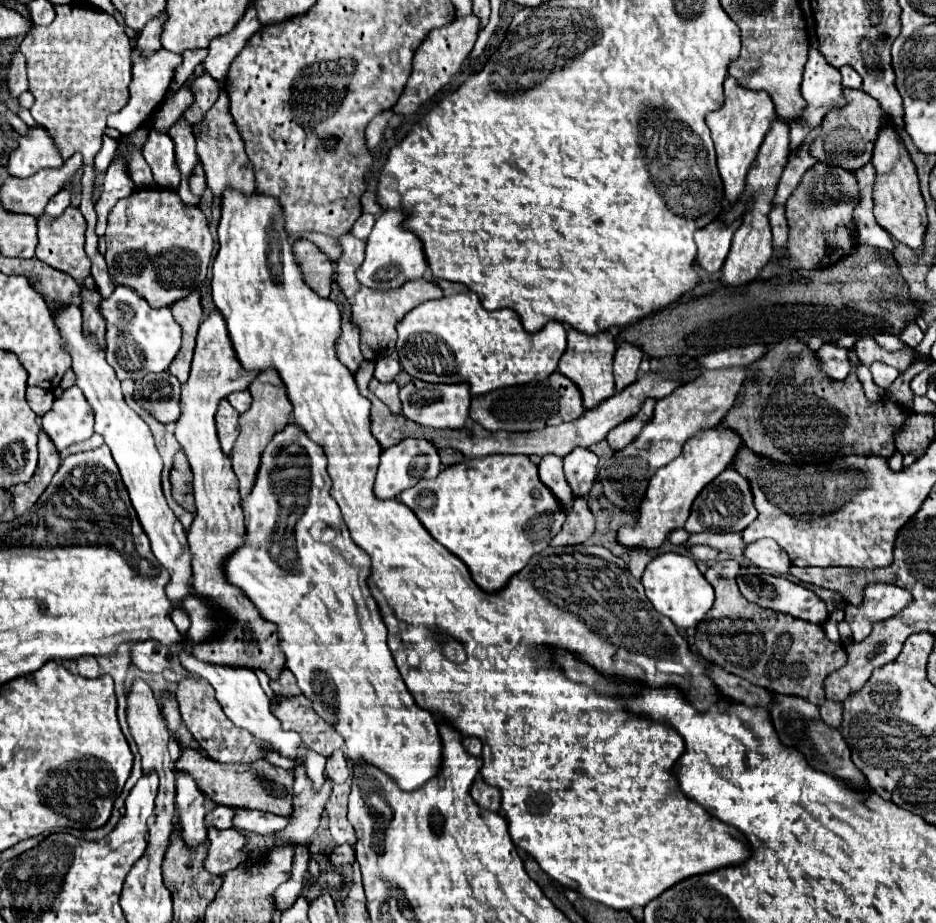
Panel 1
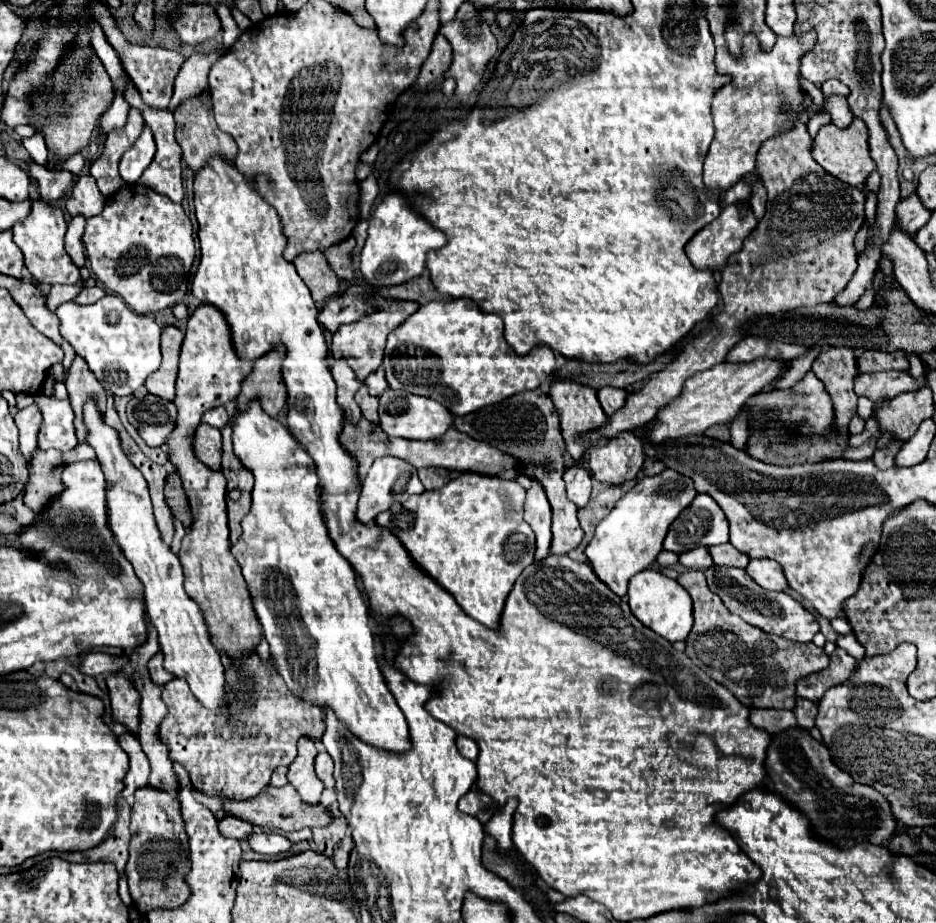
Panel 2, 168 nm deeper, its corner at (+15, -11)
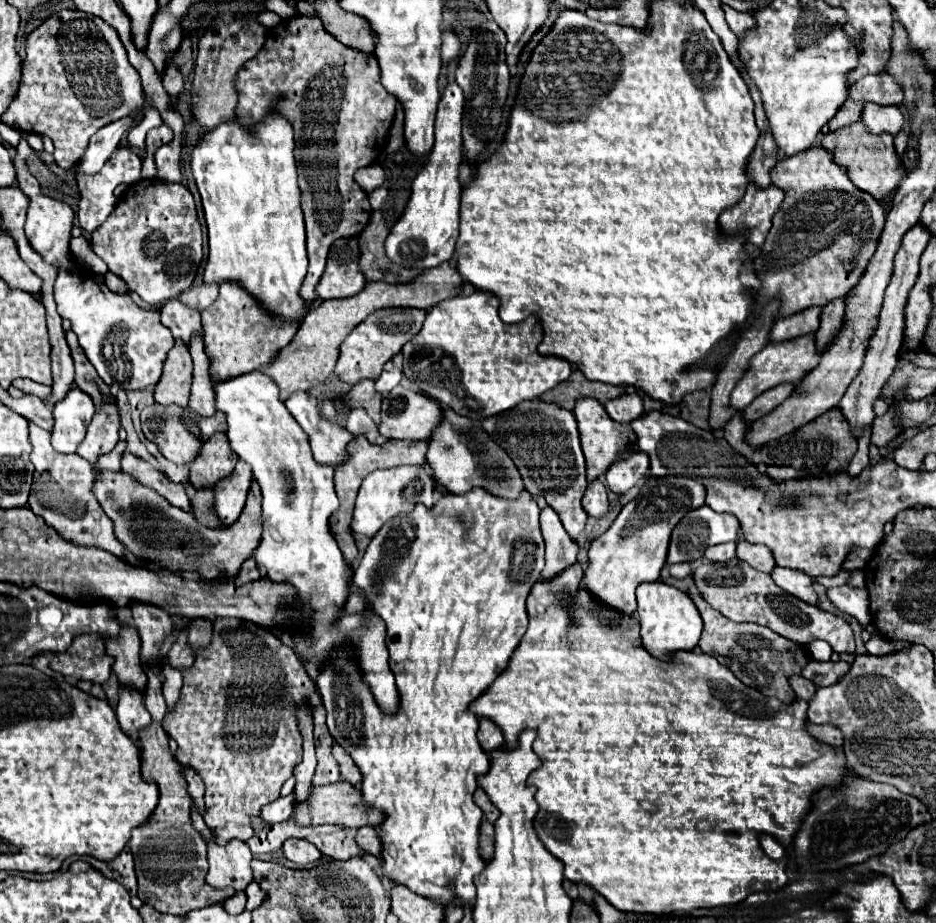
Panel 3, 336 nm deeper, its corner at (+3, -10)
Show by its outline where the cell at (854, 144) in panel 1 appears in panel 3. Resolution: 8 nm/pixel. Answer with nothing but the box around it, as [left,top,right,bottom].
[821,121,905,201]

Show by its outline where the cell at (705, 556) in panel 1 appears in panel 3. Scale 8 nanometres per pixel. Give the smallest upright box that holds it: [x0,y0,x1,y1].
[705,543,735,563]

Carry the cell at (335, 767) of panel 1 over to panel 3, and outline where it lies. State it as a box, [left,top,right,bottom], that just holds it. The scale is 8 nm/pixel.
[333,743,361,789]

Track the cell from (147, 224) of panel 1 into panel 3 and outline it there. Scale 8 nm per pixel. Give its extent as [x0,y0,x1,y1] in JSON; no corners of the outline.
[91,179,203,305]

